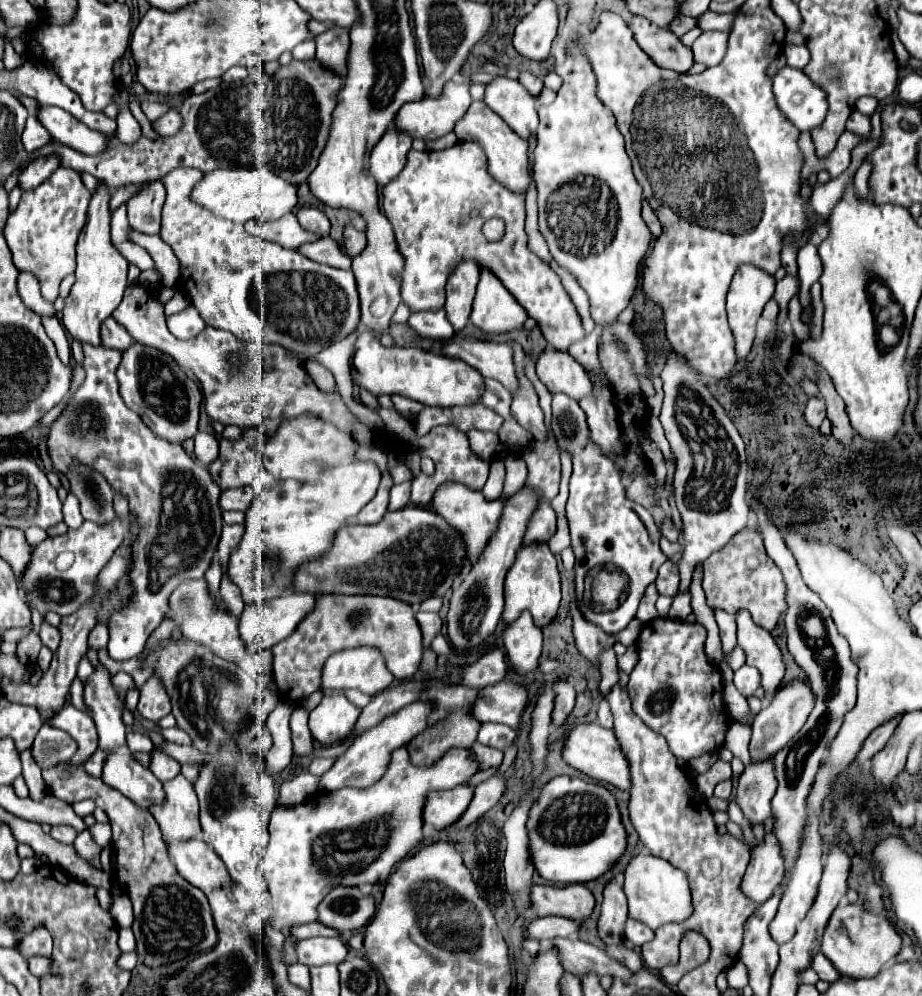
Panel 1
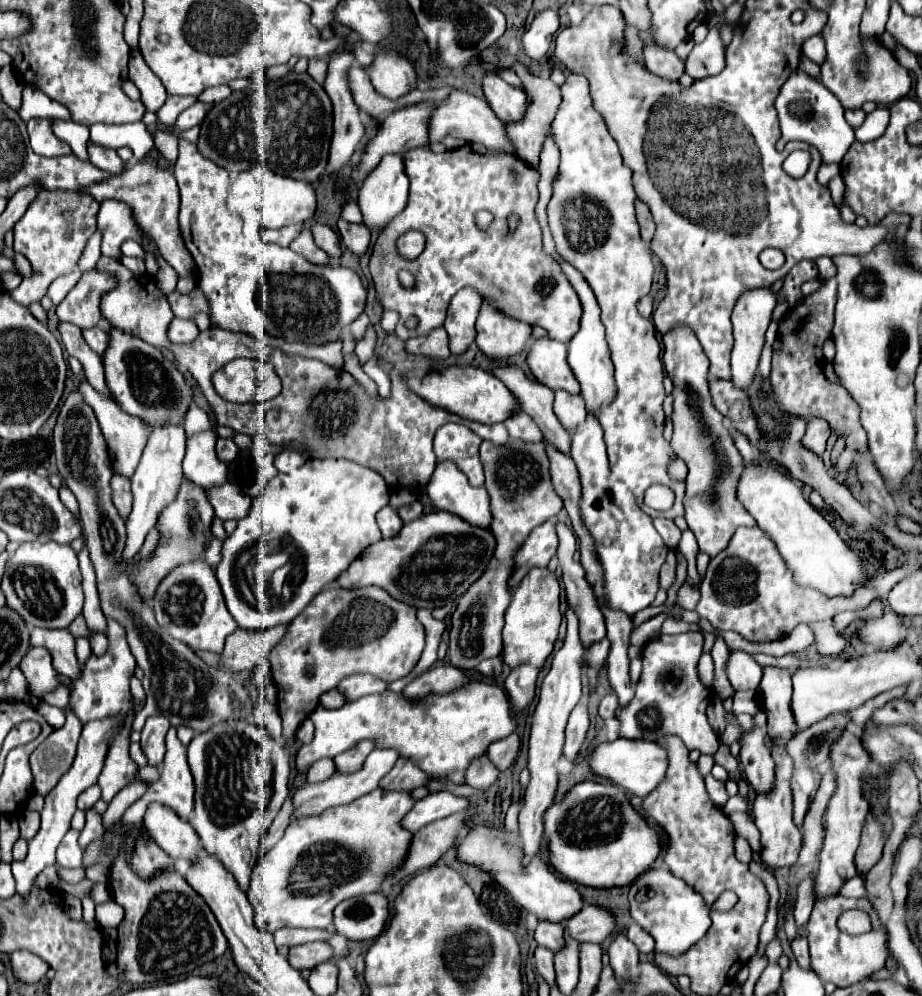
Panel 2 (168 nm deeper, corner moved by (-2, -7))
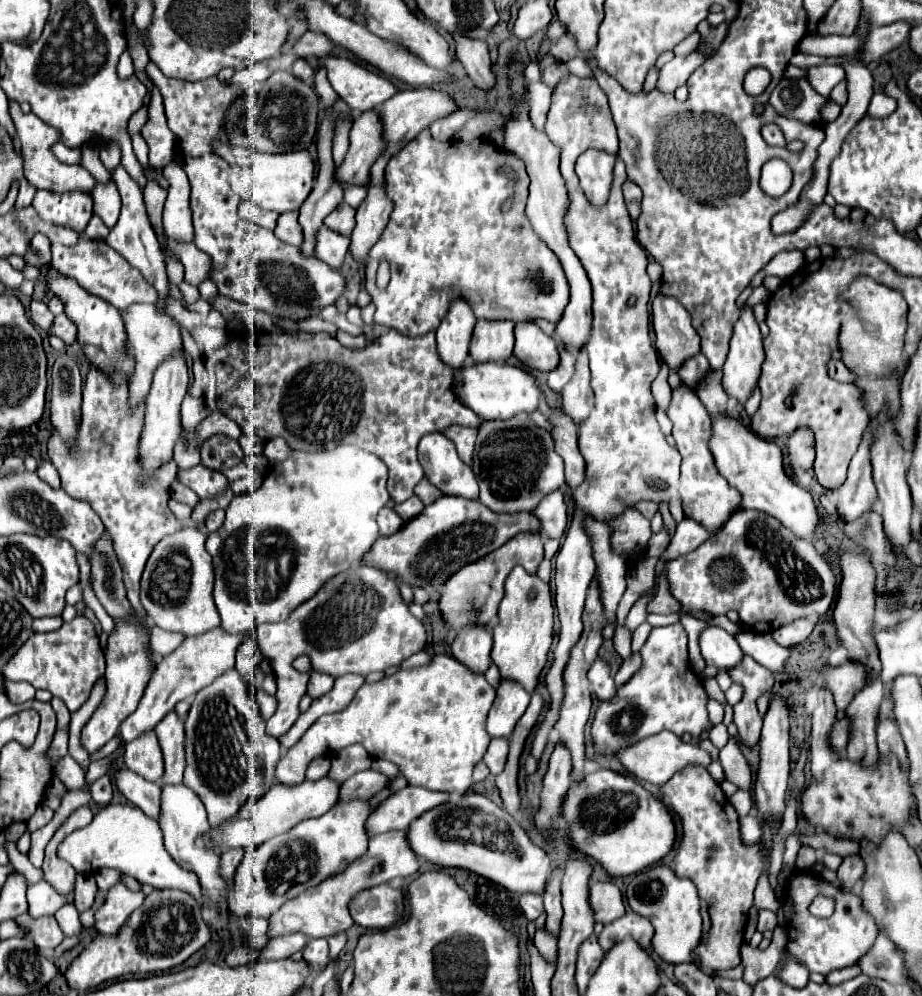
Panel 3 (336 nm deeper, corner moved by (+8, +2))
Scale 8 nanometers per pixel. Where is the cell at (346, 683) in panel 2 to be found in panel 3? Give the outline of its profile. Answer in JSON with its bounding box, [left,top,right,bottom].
[279,674,365,750]

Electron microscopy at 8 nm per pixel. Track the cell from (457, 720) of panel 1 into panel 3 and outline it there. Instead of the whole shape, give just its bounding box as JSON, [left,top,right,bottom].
[339,770,387,802]

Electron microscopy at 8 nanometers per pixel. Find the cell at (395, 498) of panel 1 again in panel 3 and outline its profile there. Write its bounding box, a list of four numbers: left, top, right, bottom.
[395,496,425,522]

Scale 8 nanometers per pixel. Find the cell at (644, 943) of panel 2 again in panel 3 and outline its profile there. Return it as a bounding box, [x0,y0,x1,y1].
[599,910,653,950]

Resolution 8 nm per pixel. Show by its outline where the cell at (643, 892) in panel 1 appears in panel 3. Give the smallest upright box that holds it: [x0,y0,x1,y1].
[627,866,701,964]

